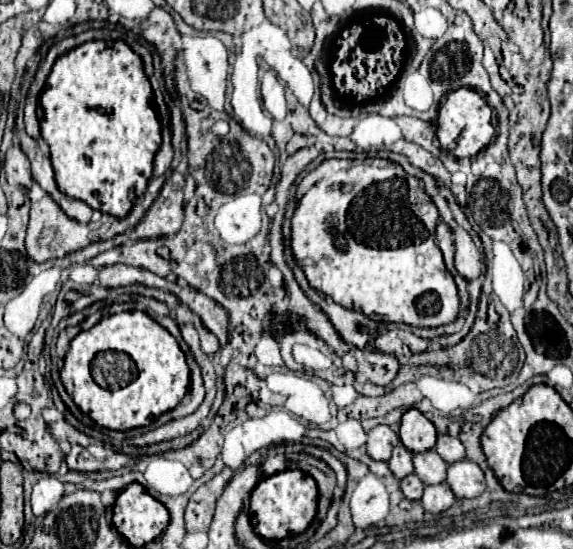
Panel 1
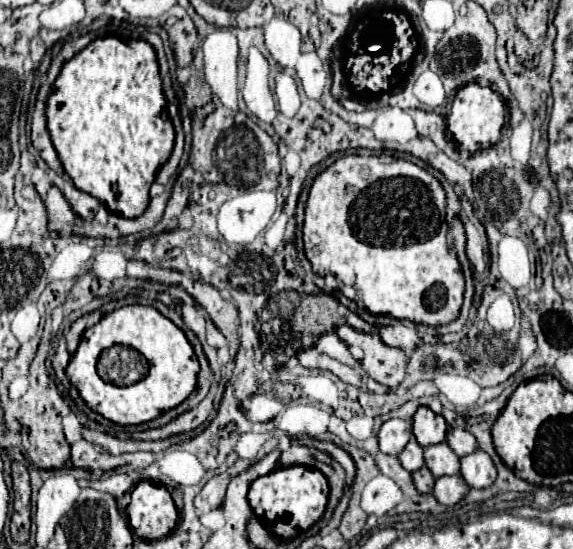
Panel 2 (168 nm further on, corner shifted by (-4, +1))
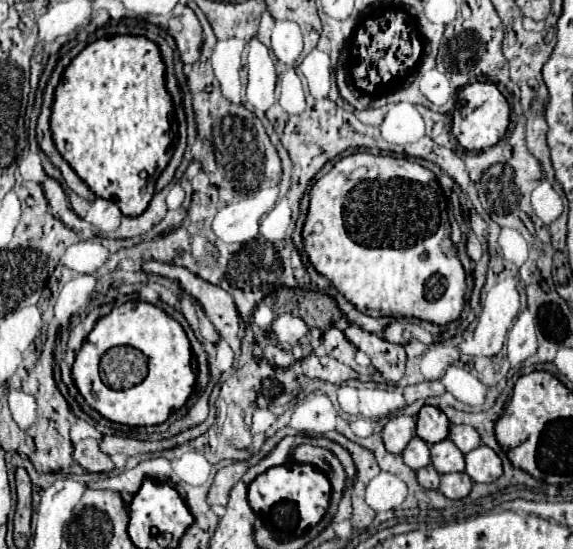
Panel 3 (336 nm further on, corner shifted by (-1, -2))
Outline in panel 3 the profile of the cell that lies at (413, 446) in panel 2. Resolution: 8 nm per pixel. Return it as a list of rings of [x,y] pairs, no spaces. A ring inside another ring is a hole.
[[[413,437],[409,445],[403,449],[403,459],[411,469],[421,469],[431,463],[429,459],[429,445],[421,437]]]

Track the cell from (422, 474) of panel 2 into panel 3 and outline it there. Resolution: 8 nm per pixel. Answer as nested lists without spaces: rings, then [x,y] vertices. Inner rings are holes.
[[[427,465],[425,469],[419,469],[417,471],[417,479],[419,479],[419,485],[423,489],[437,489],[441,475],[435,471],[433,465]]]

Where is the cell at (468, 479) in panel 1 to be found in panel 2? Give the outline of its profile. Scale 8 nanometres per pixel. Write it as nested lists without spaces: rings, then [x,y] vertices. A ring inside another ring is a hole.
[[[476,450],[460,460],[460,476],[464,478],[464,482],[468,482],[470,488],[480,490],[480,488],[488,488],[494,482],[496,468],[486,452]]]

